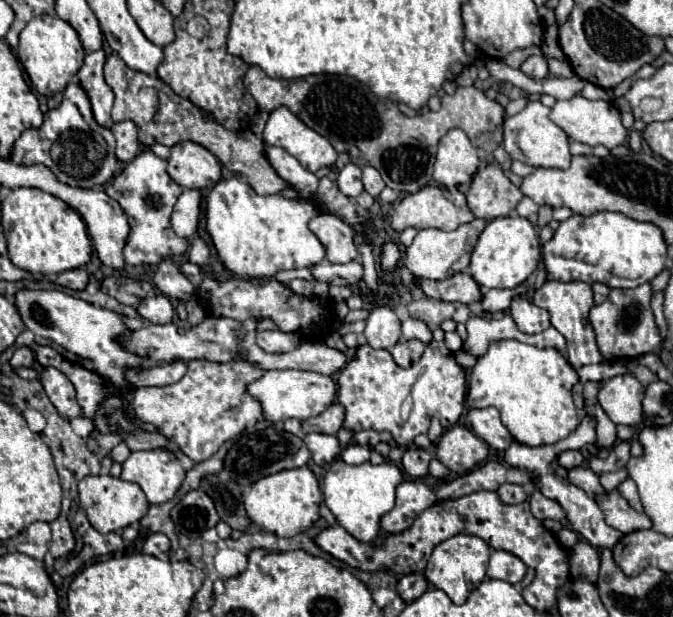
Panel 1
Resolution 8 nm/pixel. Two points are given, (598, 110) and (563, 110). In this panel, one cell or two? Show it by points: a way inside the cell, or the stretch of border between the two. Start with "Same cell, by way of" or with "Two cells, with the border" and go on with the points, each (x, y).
Same cell, by way of (581, 111)

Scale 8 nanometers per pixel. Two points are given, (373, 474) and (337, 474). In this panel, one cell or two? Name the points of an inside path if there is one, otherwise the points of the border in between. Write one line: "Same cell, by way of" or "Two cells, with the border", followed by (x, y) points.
Same cell, by way of (355, 473)

